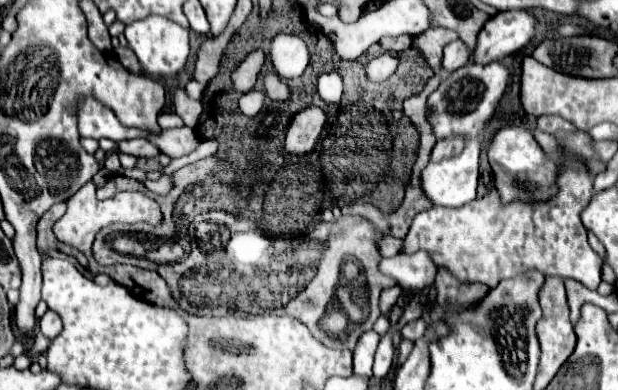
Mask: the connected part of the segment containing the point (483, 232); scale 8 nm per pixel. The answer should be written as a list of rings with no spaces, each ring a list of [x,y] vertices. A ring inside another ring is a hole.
[[[584,131],[578,133],[556,133],[564,151],[568,153],[566,165],[560,169],[560,193],[552,203],[508,203],[508,207],[500,207],[496,191],[488,193],[482,199],[476,199],[462,207],[440,207],[432,205],[428,211],[422,211],[414,217],[412,227],[404,239],[404,253],[414,253],[418,249],[426,249],[436,265],[448,267],[460,281],[478,281],[488,287],[496,287],[496,283],[504,277],[514,277],[526,269],[538,269],[544,275],[560,275],[572,277],[580,281],[588,289],[596,289],[600,285],[600,267],[602,259],[592,251],[586,239],[586,229],[580,221],[580,213],[592,199],[592,179],[584,165],[584,159],[596,159],[590,149],[592,137]]]

